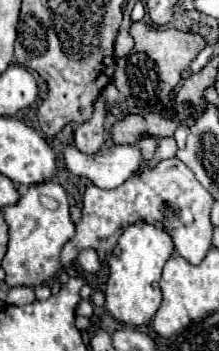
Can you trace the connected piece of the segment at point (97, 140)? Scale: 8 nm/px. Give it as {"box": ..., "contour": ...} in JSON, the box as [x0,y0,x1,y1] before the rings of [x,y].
{"box":[75,92,105,154],"contour":[[[101,92],[101,96],[95,102],[93,118],[89,122],[77,126],[77,130],[75,130],[75,146],[83,154],[99,152],[101,146],[105,144],[105,138],[103,138],[103,120],[105,120],[105,106],[103,106],[103,92]]]}

